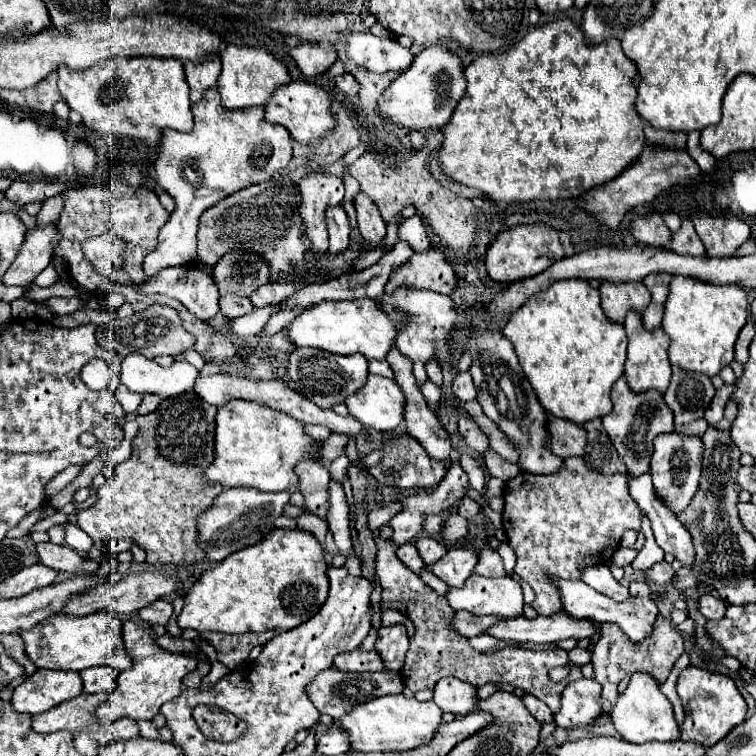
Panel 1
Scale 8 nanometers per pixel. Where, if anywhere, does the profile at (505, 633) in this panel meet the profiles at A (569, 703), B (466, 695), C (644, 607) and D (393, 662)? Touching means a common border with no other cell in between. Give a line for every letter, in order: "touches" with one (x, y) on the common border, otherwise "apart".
A: apart
B: apart
C: touches (573, 615)
D: apart

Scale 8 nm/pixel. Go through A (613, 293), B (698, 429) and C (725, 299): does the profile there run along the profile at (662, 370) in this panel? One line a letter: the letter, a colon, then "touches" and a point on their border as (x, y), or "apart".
A: touches (629, 311)
B: apart
C: touches (669, 343)

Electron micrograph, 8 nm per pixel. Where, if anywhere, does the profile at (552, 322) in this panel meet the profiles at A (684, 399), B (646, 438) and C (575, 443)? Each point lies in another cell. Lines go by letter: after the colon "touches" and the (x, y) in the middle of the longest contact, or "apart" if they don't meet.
A: apart
B: touches (611, 397)
C: touches (566, 419)

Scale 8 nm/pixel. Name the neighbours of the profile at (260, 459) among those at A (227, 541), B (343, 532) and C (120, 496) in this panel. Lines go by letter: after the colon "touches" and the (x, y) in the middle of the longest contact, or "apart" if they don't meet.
A: touches (257, 488)
B: apart
C: touches (213, 454)

